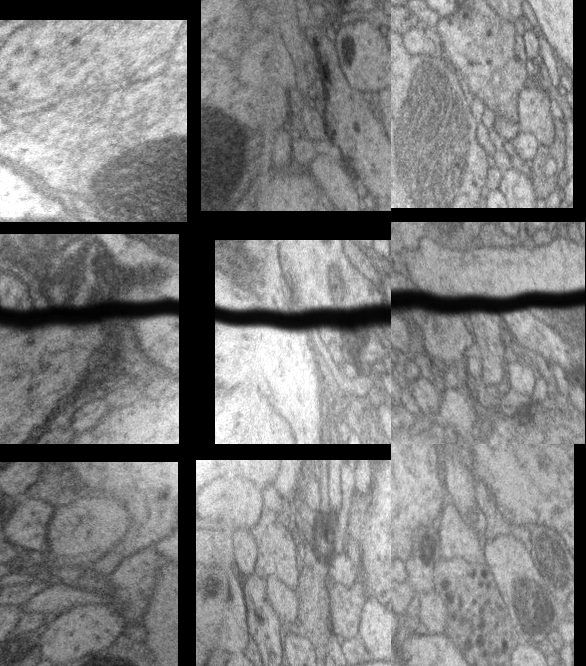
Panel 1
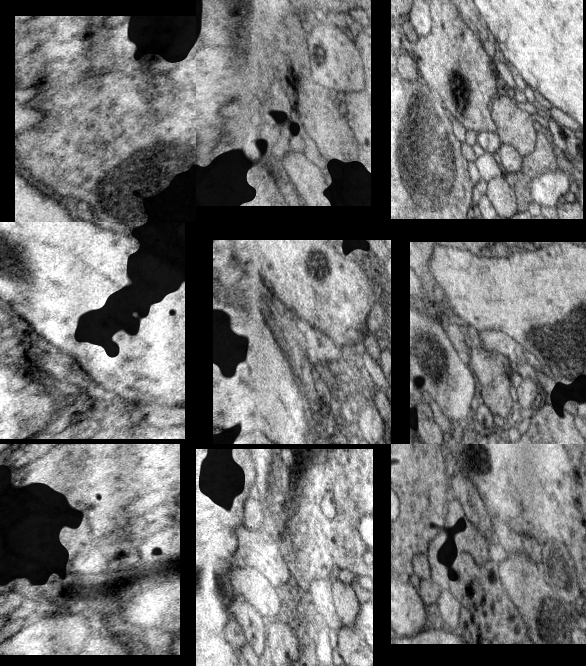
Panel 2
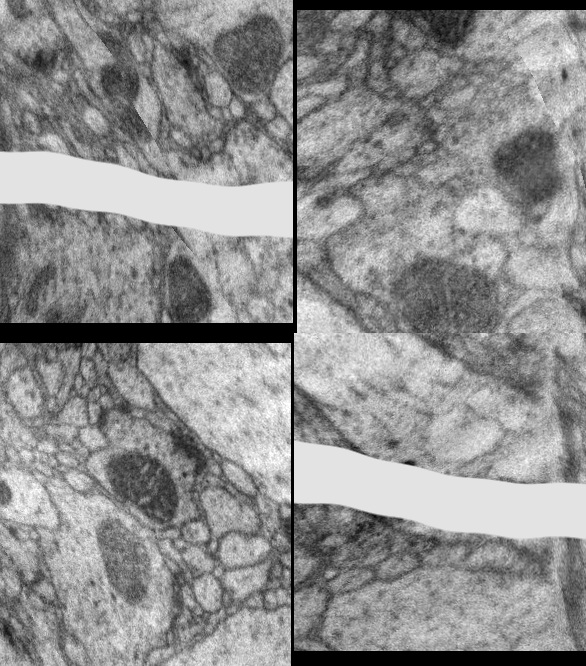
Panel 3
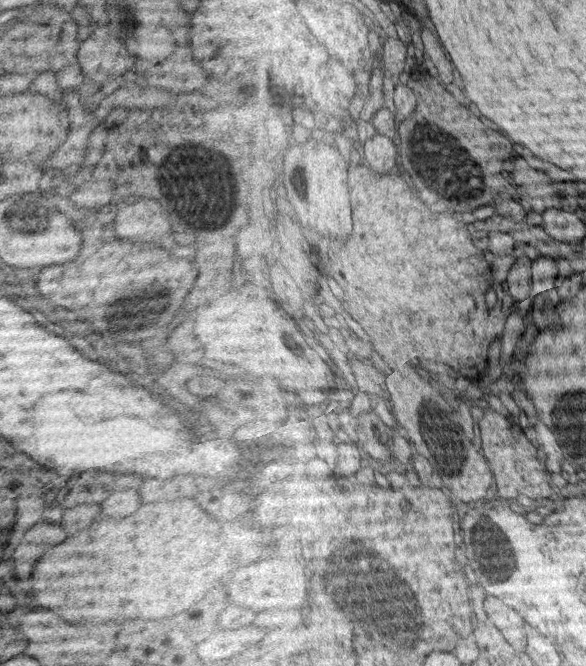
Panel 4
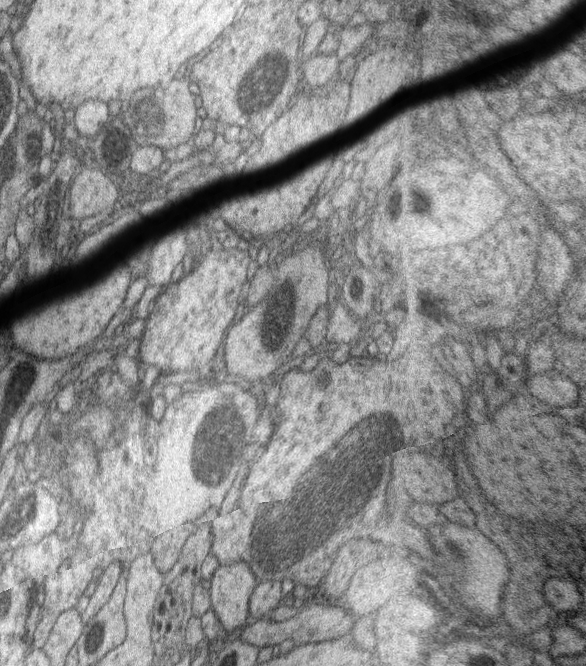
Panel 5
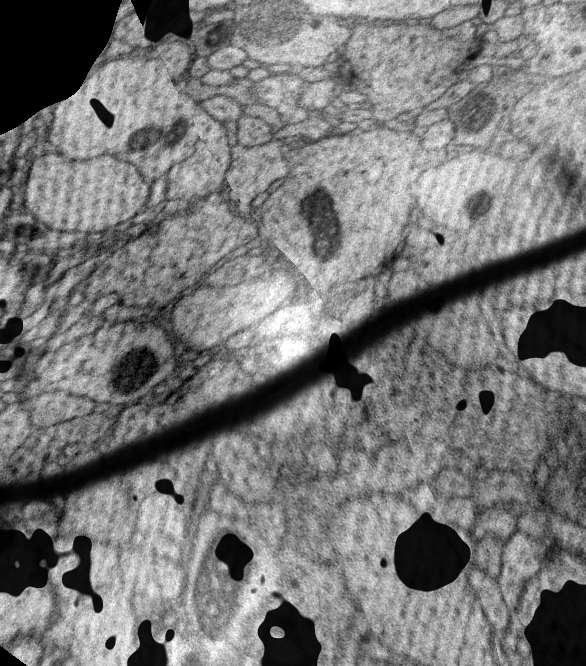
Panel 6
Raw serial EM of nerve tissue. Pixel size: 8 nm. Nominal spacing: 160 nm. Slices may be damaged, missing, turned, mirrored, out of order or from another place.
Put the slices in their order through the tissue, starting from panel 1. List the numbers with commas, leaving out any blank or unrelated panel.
1, 2, 3, 4, 5, 6

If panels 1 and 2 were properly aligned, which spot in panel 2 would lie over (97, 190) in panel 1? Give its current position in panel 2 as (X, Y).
(111, 198)

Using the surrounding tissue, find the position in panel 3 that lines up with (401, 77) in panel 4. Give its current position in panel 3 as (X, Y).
(73, 420)

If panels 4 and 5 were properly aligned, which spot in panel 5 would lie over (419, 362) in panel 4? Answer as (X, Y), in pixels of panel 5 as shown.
(287, 231)

